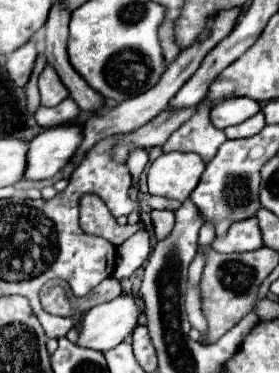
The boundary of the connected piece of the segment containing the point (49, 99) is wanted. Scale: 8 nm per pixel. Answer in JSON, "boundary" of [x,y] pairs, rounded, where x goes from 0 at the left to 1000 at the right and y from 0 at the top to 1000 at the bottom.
{"boundary":[[[161,177],[161,188],[140,204],[140,247],[147,247],[147,279],[154,284],[204,284],[219,268],[247,257],[240,236],[211,214],[204,193],[183,177]]]}

